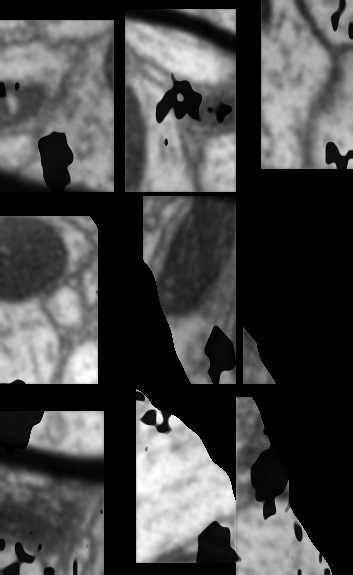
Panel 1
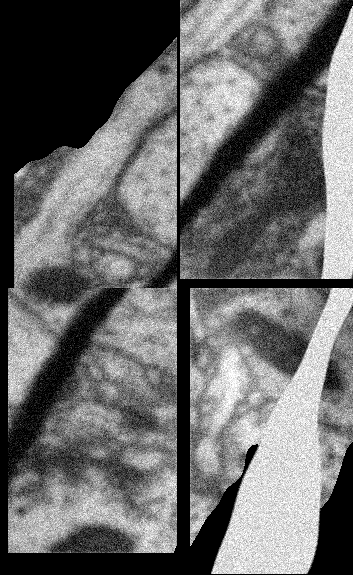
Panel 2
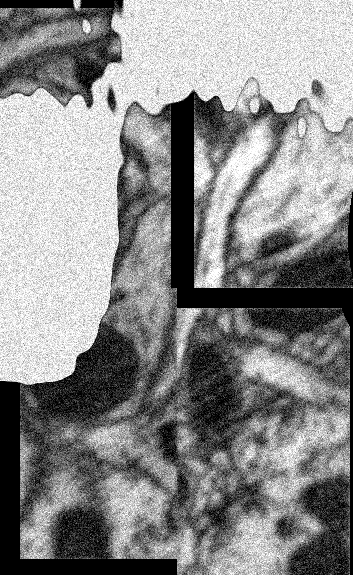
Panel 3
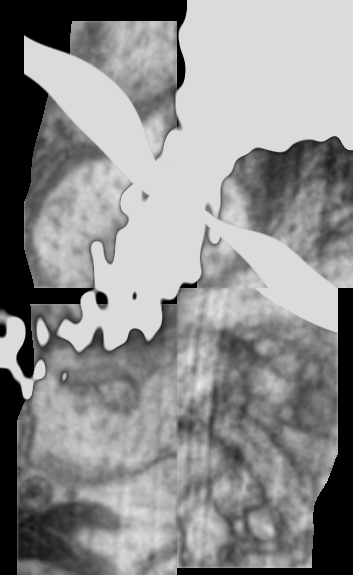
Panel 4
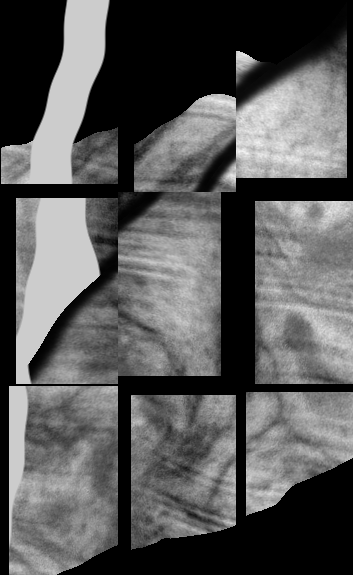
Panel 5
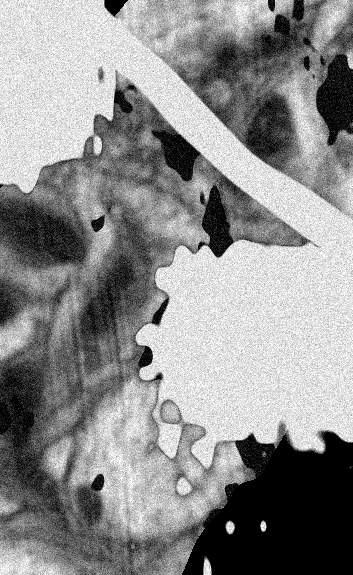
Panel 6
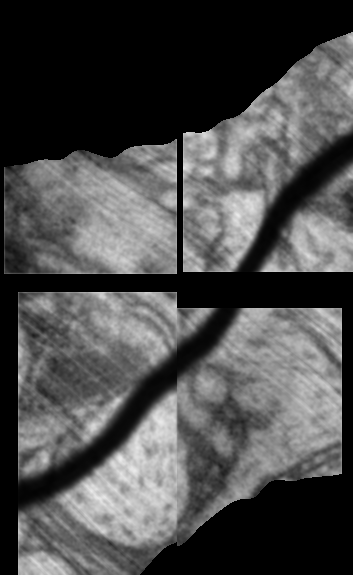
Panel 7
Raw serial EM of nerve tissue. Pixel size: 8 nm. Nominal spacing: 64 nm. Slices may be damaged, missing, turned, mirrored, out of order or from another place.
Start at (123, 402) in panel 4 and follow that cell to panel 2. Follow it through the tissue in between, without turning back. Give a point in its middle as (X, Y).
(116, 268)

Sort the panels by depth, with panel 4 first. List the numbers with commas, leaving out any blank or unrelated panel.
4, 7, 5, 2, 6, 1, 3

